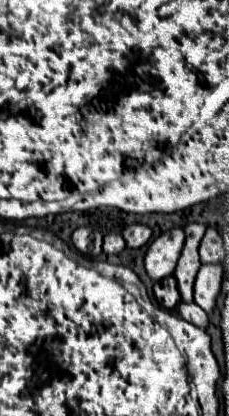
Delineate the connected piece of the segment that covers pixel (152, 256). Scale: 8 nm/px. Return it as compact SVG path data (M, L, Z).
M174 227L158 235L148 245L144 265L152 281L160 281L162 277L168 277L174 273L174 265L182 251L182 241L184 241L184 231L180 227Z

